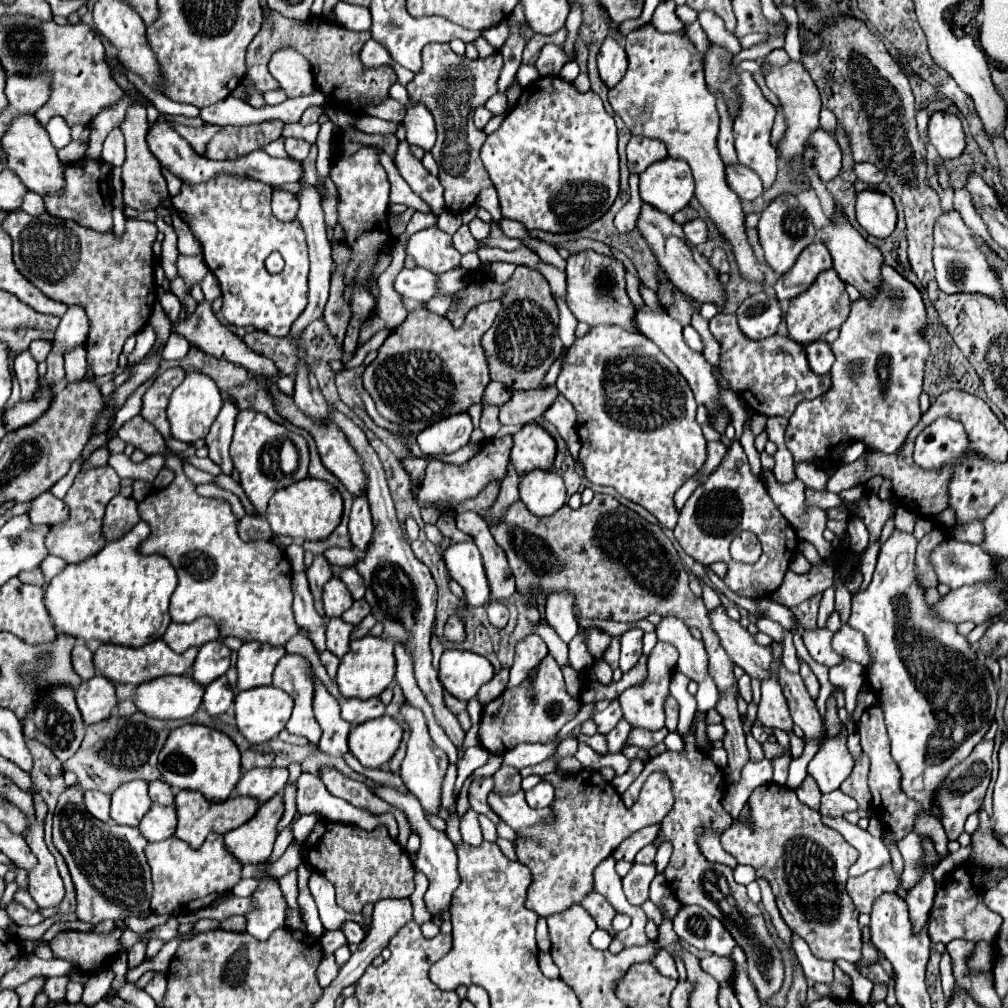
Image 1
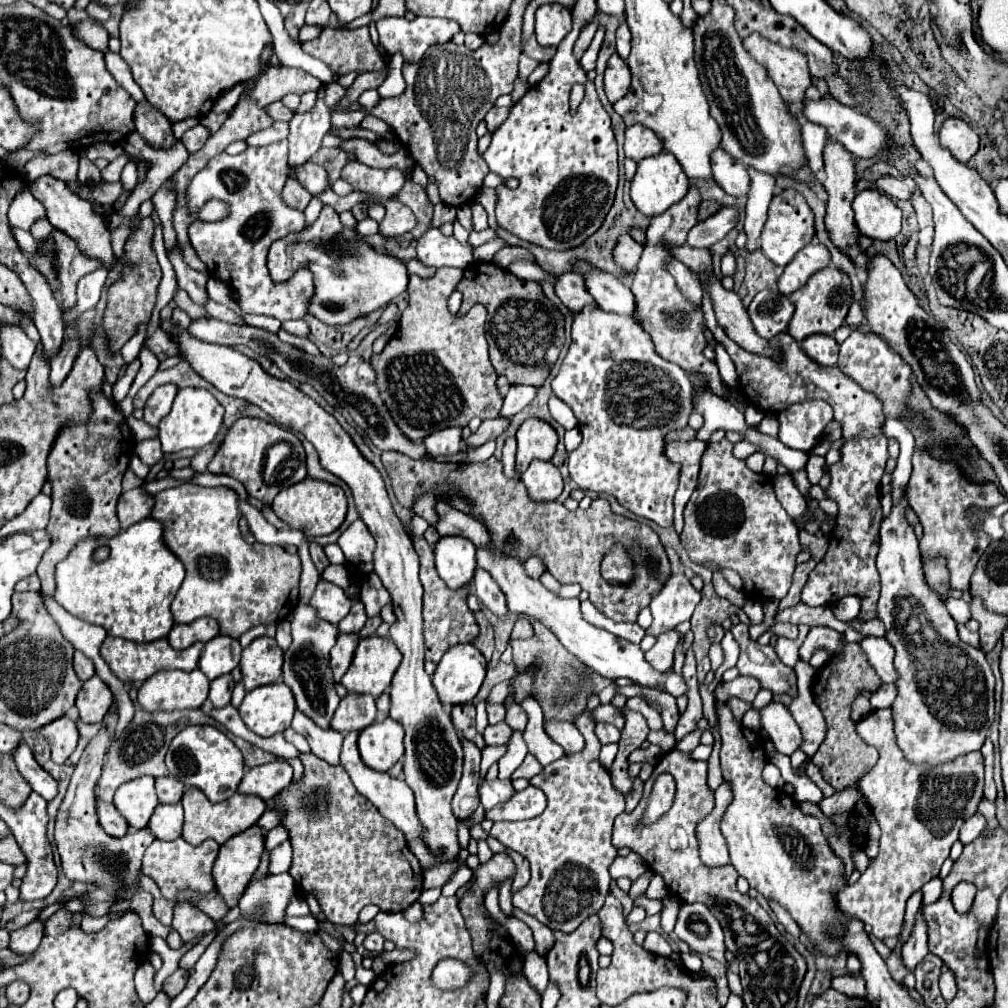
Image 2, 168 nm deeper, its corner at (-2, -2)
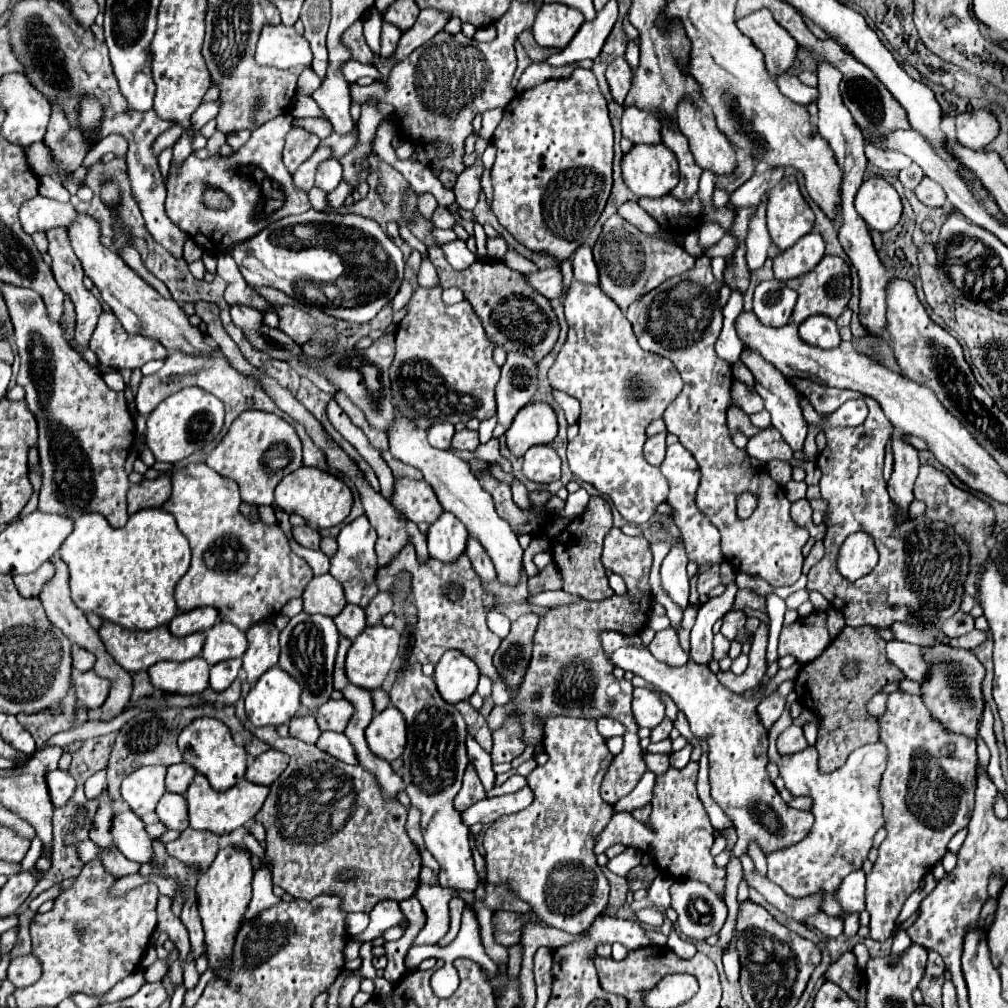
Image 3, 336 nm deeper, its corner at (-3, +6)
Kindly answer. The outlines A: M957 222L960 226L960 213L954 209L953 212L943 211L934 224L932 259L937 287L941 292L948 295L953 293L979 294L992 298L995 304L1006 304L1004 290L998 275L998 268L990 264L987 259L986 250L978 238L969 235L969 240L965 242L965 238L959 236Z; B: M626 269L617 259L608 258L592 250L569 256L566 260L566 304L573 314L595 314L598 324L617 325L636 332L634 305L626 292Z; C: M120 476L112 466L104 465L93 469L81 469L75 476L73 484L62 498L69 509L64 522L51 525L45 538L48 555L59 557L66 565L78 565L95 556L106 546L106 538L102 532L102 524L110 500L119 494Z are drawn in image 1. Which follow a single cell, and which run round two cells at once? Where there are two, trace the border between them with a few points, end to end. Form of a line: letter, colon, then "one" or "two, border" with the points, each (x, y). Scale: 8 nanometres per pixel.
A: one
B: one
C: one

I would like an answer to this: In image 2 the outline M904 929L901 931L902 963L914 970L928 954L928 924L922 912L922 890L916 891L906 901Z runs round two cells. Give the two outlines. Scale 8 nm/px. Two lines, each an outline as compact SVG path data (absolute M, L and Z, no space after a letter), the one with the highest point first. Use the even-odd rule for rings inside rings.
M922 890L916 891L906 901L906 914L904 917L904 929L901 931L902 941L907 941L911 935L913 925L915 923L915 916L919 908L922 907Z
M920 907L915 916L911 935L903 942L902 963L906 969L914 970L926 954L928 954L928 924Z

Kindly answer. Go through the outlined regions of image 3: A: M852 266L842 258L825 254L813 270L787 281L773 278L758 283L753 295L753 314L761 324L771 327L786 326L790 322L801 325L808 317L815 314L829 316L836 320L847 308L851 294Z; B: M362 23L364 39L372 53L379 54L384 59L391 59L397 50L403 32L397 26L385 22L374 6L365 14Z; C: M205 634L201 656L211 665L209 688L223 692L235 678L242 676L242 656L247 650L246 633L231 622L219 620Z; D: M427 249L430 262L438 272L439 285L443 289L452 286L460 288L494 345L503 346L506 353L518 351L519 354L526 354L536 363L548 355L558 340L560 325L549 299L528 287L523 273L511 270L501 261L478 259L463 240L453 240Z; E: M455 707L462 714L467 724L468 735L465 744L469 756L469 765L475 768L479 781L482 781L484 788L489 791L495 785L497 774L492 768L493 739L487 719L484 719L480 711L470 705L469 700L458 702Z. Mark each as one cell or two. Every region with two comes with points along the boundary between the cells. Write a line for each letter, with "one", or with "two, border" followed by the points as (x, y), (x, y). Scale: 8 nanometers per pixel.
A: two, border (787, 284), (796, 293), (796, 301), (792, 308), (790, 321)
B: two, border (384, 21), (380, 31), (379, 54)
C: two, border (241, 659), (239, 657), (231, 657), (214, 662), (211, 665)
D: two, border (439, 245), (445, 259), (455, 269), (464, 269), (471, 265), (477, 257)
E: two, border (468, 735), (471, 735), (485, 751), (490, 753)

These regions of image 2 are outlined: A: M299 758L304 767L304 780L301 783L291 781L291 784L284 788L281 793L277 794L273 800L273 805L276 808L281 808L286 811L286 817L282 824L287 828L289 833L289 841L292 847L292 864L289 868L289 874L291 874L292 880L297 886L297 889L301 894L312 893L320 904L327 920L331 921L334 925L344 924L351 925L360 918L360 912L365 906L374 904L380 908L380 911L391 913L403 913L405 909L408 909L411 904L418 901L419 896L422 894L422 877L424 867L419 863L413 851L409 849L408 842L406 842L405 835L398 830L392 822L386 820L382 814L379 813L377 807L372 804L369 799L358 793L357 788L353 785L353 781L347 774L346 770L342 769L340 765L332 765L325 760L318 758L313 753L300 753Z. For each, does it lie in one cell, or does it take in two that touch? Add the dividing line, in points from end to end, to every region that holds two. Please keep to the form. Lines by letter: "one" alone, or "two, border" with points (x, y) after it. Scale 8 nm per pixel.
A: one

